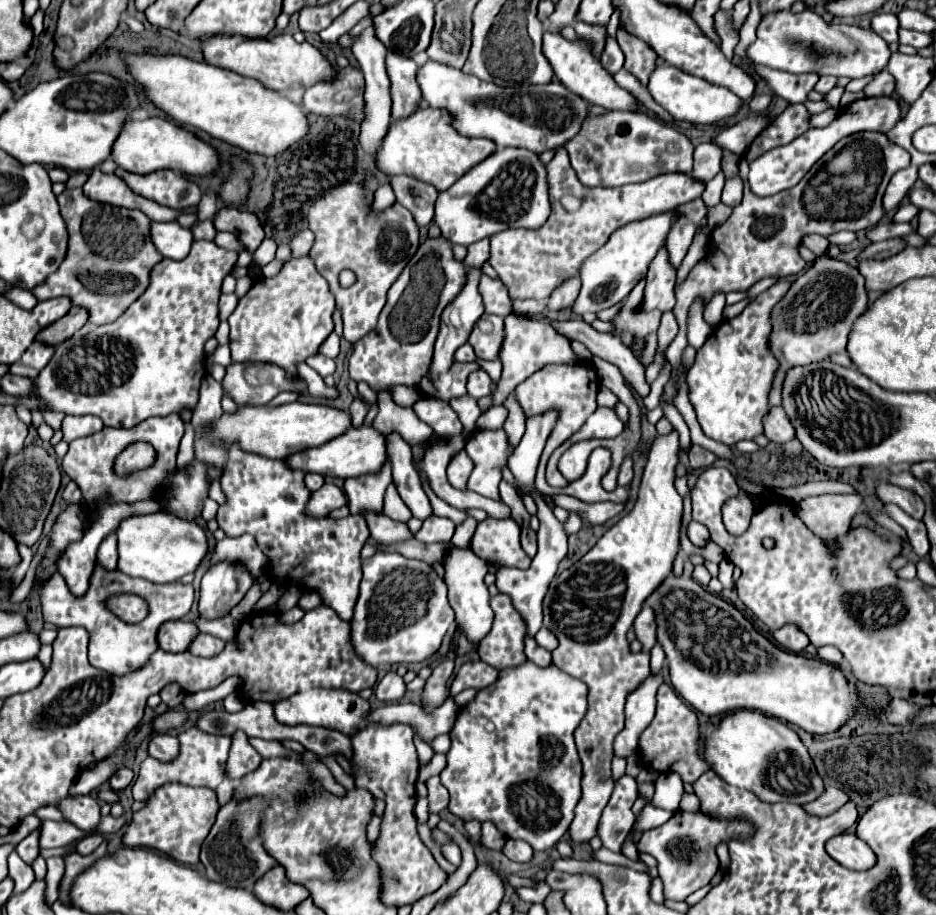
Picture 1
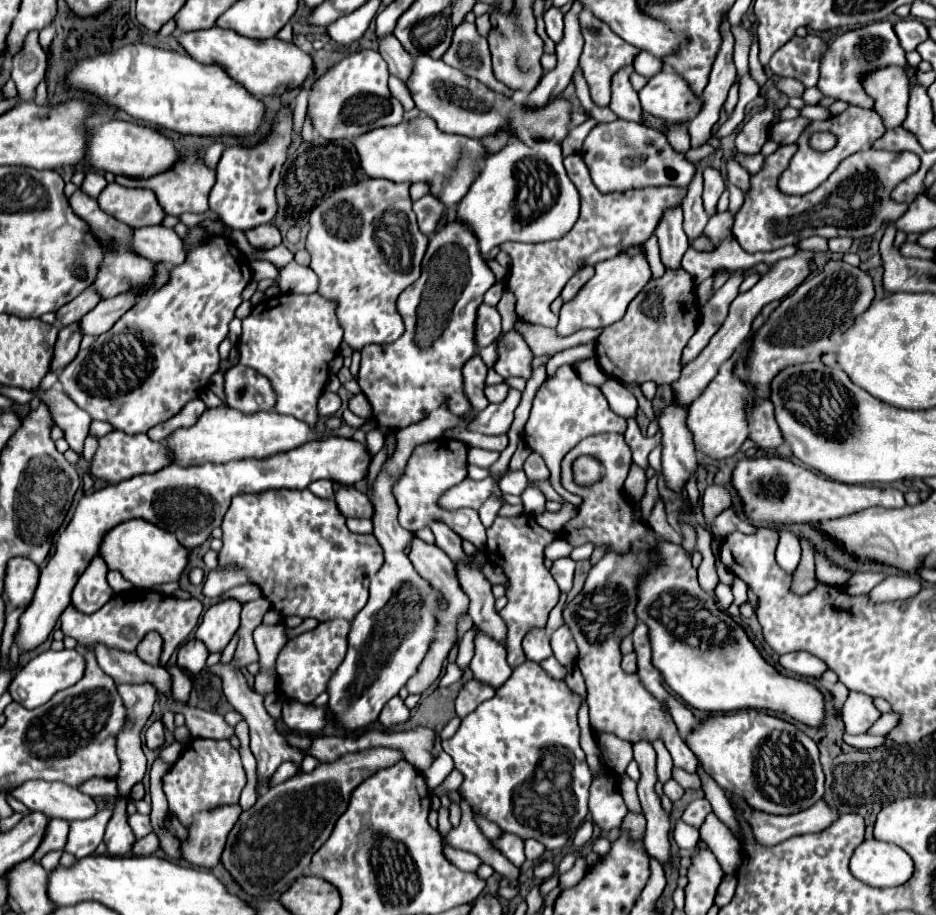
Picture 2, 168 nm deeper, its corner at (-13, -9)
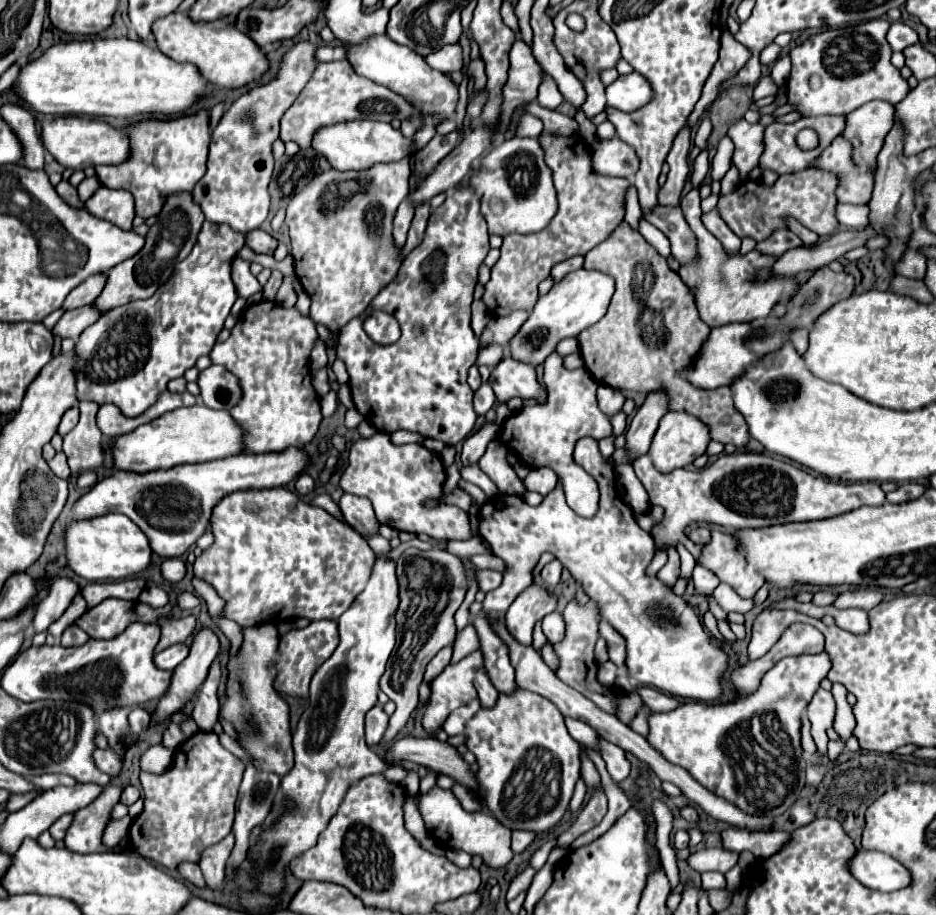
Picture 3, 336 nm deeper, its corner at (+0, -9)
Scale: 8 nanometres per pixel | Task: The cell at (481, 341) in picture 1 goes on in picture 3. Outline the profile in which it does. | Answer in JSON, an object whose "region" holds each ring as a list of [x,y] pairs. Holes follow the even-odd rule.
{"region":[[[509,355],[491,371],[489,385],[499,401],[509,401],[511,397],[533,399],[537,403],[547,401],[547,389],[537,381],[535,369],[511,359]]]}

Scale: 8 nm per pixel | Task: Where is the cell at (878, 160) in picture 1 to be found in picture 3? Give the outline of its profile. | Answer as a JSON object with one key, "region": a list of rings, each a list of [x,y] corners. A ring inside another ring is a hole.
{"region":[[[817,171],[817,179],[795,179],[795,183],[787,183],[787,175],[781,175],[773,187],[765,187],[761,181],[751,181],[751,179],[743,181],[743,183],[753,183],[757,187],[747,191],[749,185],[741,185],[731,195],[725,195],[725,197],[721,195],[719,205],[717,205],[725,223],[739,237],[753,237],[755,241],[763,241],[775,229],[785,227],[783,219],[787,215],[795,217],[799,223],[803,223],[807,229],[811,229],[813,233],[817,233],[821,237],[831,235],[839,227],[839,223],[835,219],[837,179],[829,173]]]}

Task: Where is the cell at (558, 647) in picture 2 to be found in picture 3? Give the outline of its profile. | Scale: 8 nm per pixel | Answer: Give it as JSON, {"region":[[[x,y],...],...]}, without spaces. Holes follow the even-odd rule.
{"region":[[[553,611],[543,619],[543,633],[547,635],[549,643],[555,645],[555,641],[561,641],[565,637],[565,621],[563,615]]]}

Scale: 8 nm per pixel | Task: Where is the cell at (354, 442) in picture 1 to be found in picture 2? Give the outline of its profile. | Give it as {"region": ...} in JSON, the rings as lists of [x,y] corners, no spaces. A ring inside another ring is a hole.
{"region":[[[324,437],[320,441],[312,441],[302,445],[300,449],[292,449],[288,453],[278,453],[276,457],[268,457],[264,461],[230,461],[224,465],[168,465],[156,473],[136,475],[118,485],[102,487],[90,495],[84,495],[74,511],[72,521],[60,533],[56,541],[56,551],[50,557],[48,565],[40,573],[40,583],[36,587],[34,599],[28,609],[20,617],[20,627],[16,633],[22,651],[36,649],[40,643],[48,639],[52,629],[56,627],[58,617],[70,605],[70,593],[84,573],[92,557],[100,549],[100,537],[112,529],[112,525],[120,525],[130,519],[146,519],[160,529],[170,531],[176,539],[186,547],[194,549],[202,545],[212,529],[222,525],[224,513],[230,507],[230,499],[240,493],[260,493],[266,489],[304,489],[318,479],[330,479],[342,485],[354,485],[368,477],[368,467],[372,463],[372,455],[366,443],[344,439],[344,437]]]}

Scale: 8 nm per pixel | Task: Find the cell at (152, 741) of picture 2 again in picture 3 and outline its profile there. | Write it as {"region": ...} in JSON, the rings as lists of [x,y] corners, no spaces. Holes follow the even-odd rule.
{"region":[[[135,707],[135,709],[129,713],[129,729],[131,729],[133,733],[145,731],[145,729],[149,727],[149,723],[151,723],[151,715],[149,715],[147,709]]]}

